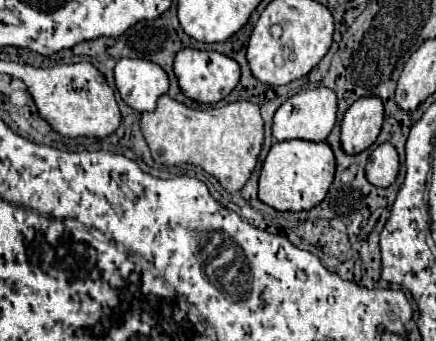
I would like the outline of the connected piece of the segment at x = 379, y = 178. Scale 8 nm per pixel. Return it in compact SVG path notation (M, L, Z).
M381 143L365 165L369 183L375 187L389 187L399 173L399 155L391 143Z

